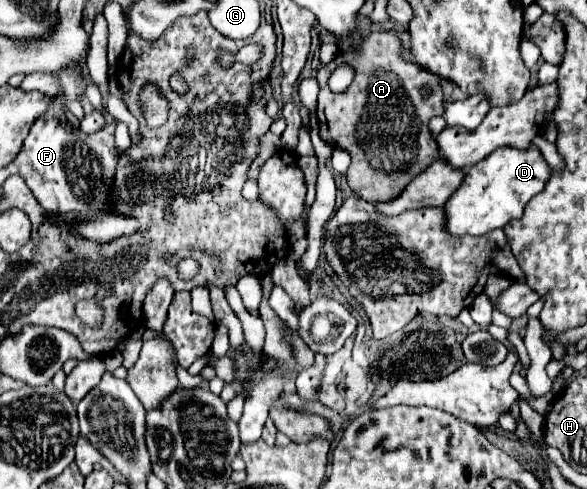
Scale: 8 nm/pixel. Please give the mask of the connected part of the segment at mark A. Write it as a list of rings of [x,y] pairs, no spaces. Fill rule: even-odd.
[[[372,32],[368,38],[362,40],[358,48],[348,48],[340,52],[330,64],[322,66],[318,72],[320,80],[320,100],[318,100],[318,120],[320,120],[320,136],[334,148],[348,150],[352,156],[350,170],[346,172],[348,186],[356,190],[356,194],[368,202],[388,202],[396,198],[410,178],[418,176],[426,166],[436,160],[434,150],[434,136],[428,130],[428,120],[432,116],[440,116],[444,110],[442,102],[442,88],[436,74],[424,70],[418,64],[412,64],[402,58],[400,54],[400,38],[390,32]],[[348,62],[354,70],[354,82],[340,94],[328,88],[328,78],[336,66]],[[430,88],[430,96],[422,96],[420,90]]]

